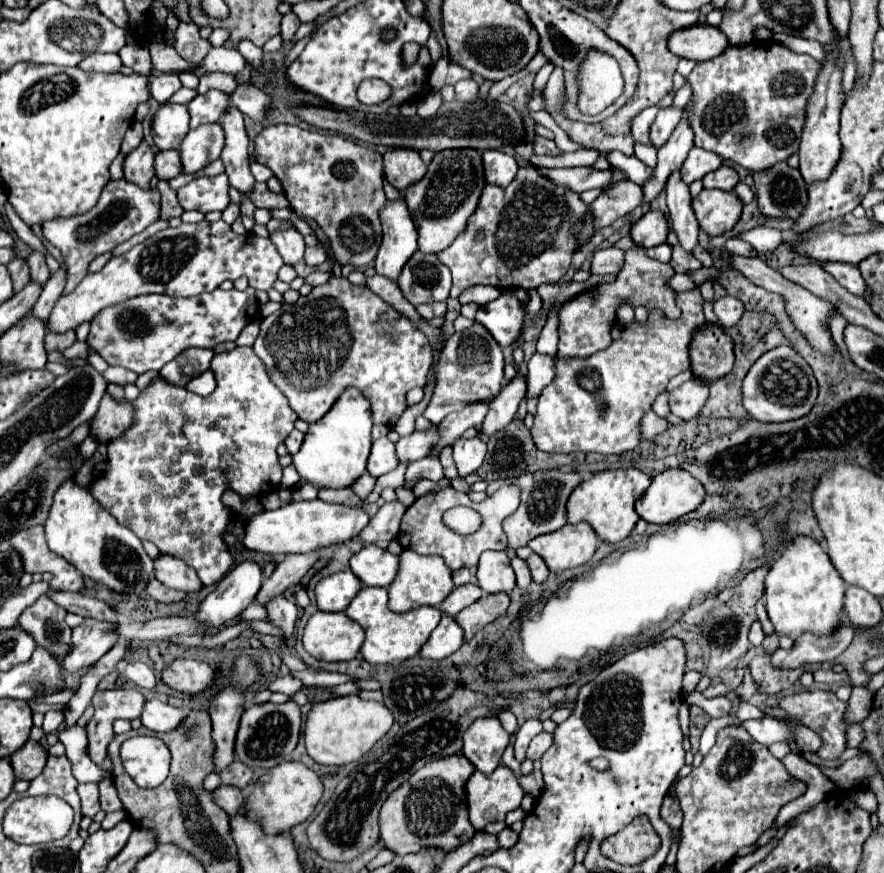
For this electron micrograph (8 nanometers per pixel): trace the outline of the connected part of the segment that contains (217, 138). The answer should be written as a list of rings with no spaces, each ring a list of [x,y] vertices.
[[[217,123],[191,129],[179,147],[183,173],[195,173],[207,163],[219,159],[223,143],[225,135]]]

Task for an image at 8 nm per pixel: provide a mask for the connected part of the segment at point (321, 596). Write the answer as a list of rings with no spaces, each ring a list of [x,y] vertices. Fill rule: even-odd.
[[[353,571],[333,573],[317,583],[317,605],[321,611],[345,611],[361,587],[363,583]]]

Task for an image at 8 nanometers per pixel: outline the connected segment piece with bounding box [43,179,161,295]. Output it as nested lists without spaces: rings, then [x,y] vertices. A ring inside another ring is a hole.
[[[119,179],[109,181],[107,187],[103,187],[101,197],[91,211],[67,219],[49,219],[47,223],[43,223],[45,239],[49,239],[51,245],[61,249],[67,263],[67,285],[63,293],[65,295],[71,293],[81,283],[81,279],[87,275],[89,263],[97,255],[111,251],[119,243],[145,231],[153,221],[157,221],[159,209],[161,209],[161,197],[155,187],[143,191],[141,187],[135,187],[135,183],[127,183],[127,179]]]

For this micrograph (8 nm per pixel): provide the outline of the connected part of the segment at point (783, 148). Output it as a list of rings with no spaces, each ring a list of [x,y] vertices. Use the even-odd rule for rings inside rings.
[[[753,41],[743,47],[727,47],[723,55],[705,63],[697,63],[687,77],[691,85],[691,101],[685,107],[689,109],[695,147],[715,151],[723,159],[739,163],[749,171],[765,171],[767,167],[789,159],[799,147],[805,105],[813,93],[817,73],[819,61],[811,59],[809,55],[797,55],[773,41]]]

